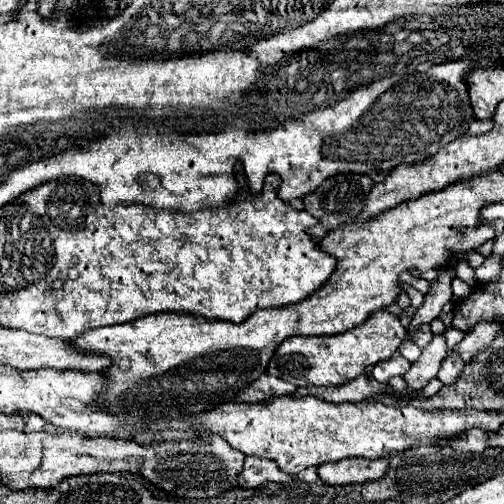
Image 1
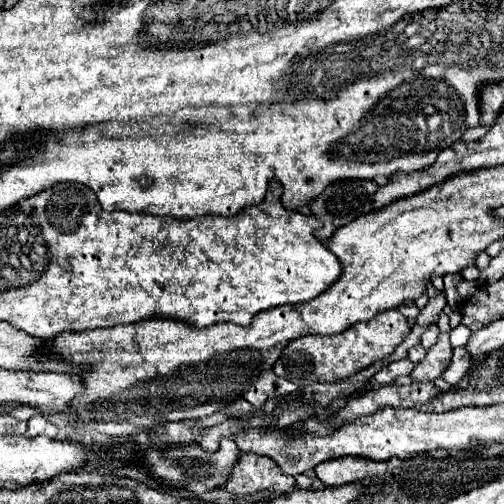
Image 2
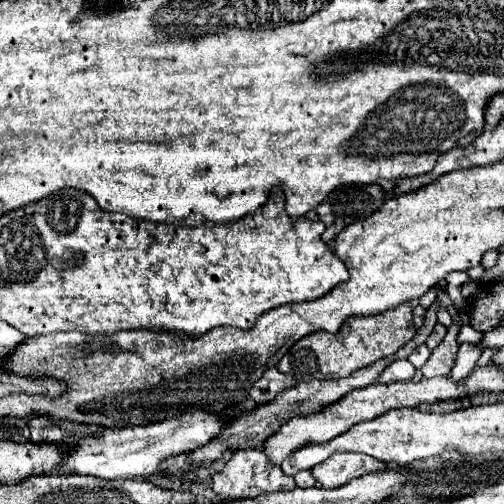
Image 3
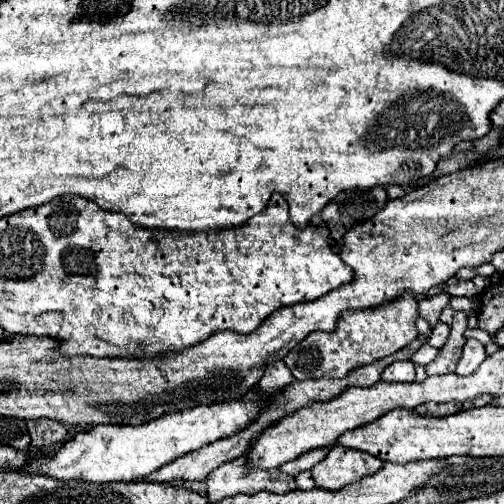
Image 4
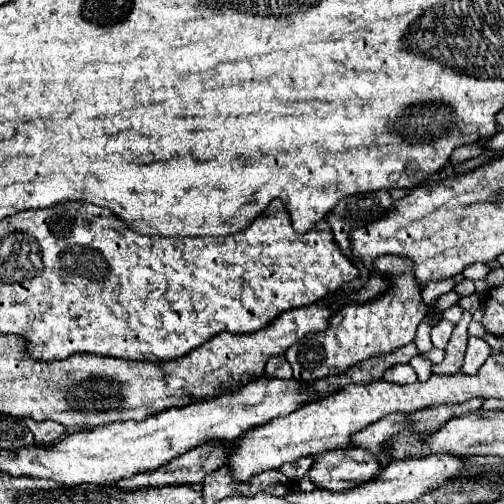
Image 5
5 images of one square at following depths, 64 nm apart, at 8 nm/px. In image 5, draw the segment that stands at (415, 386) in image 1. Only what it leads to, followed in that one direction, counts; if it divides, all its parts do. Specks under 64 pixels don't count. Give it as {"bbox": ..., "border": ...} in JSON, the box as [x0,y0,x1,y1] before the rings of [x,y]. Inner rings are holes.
{"bbox":[432,312,472,374],"border":[[[462,312],[460,322],[454,326],[452,338],[446,346],[446,356],[440,364],[432,364],[432,372],[434,374],[458,374],[460,372],[460,364],[464,360],[464,352],[466,352],[466,340],[468,340],[468,324],[472,320],[470,312]]]}

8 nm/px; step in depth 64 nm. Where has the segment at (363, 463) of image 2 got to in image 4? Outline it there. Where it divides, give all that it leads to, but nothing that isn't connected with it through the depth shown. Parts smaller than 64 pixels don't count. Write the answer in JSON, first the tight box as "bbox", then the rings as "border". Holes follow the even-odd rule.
{"bbox":[312,446,384,490],"border":[[[334,446],[328,456],[312,468],[312,478],[318,488],[336,490],[378,472],[382,464],[384,462],[372,454]]]}

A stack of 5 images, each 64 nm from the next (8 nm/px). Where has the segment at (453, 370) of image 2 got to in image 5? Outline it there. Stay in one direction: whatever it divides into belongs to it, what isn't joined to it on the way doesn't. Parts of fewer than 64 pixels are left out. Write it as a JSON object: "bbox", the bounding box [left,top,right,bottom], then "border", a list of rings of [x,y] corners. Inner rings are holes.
{"bbox":[462,336,490,374],"border":[[[470,336],[468,338],[468,348],[466,348],[466,356],[464,356],[464,364],[462,364],[462,372],[464,374],[472,374],[478,372],[478,368],[484,364],[484,360],[490,356],[490,346],[478,338],[478,336]]]}

